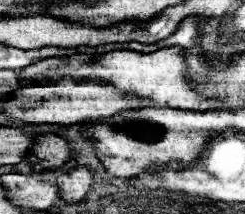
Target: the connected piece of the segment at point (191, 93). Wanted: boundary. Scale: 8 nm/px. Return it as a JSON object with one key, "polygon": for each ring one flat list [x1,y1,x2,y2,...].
{"polygon":[[179,46,163,48,151,54,139,54,129,50,113,50,103,56,89,58,85,54,73,54,71,58,49,58,41,60,37,64,27,66,21,72,21,80,59,80,63,76,75,78,75,80,99,80,113,84,125,94,137,94,139,98,151,100,155,106,169,106,169,108,181,108,181,110,215,110,223,108,227,102,219,98,199,96,197,86,187,78,187,66,185,66,185,52]]}

